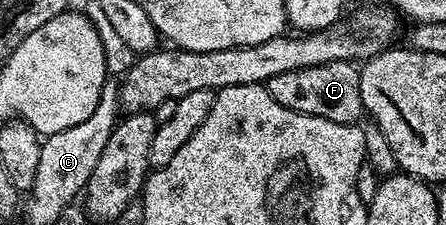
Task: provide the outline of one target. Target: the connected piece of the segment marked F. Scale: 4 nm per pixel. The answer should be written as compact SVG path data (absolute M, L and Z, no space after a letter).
M348 60L275 74L275 78L265 83L265 89L271 98L275 98L275 102L279 102L279 106L299 114L311 114L315 118L327 118L340 124L357 124L360 116L366 115L361 93L361 74L358 65Z

